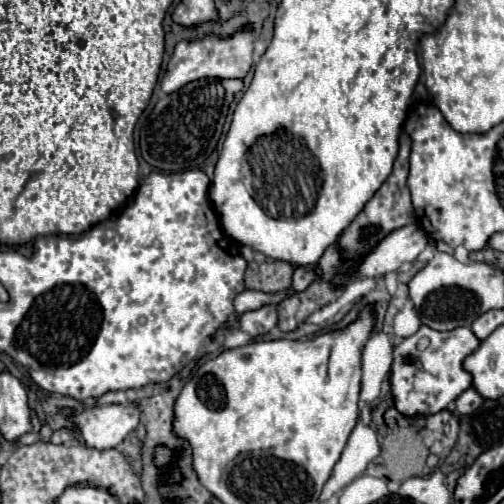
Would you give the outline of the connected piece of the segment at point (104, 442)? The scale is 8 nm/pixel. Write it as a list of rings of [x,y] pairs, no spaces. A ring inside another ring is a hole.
[[[104,405],[82,411],[80,415],[70,415],[68,421],[82,433],[82,441],[90,449],[114,449],[124,441],[128,433],[132,433],[140,423],[140,407],[138,405]]]

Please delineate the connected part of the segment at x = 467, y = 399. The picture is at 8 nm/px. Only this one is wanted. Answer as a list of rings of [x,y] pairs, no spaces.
[[[470,387],[456,399],[456,413],[458,415],[472,415],[482,403],[484,403],[484,399]]]

